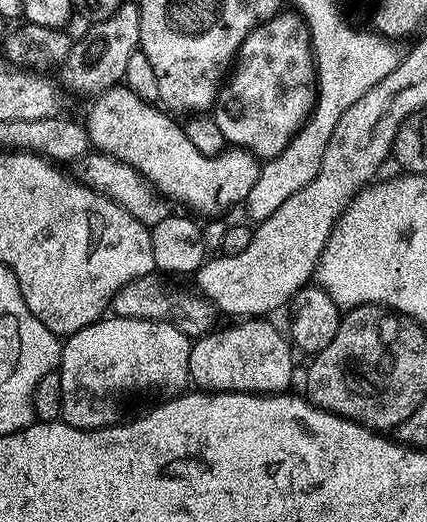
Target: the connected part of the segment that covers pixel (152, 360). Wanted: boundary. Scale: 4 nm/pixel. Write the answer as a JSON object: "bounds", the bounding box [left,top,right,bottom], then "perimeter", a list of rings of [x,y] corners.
{"bounds":[58,316,193,429],"perimeter":[[[112,316],[111,321],[100,319],[89,327],[66,338],[61,345],[58,372],[62,376],[62,420],[78,429],[105,429],[116,424],[123,413],[123,401],[142,393],[163,393],[164,398],[178,397],[188,388],[189,351],[193,341],[168,321],[146,321]]]}

